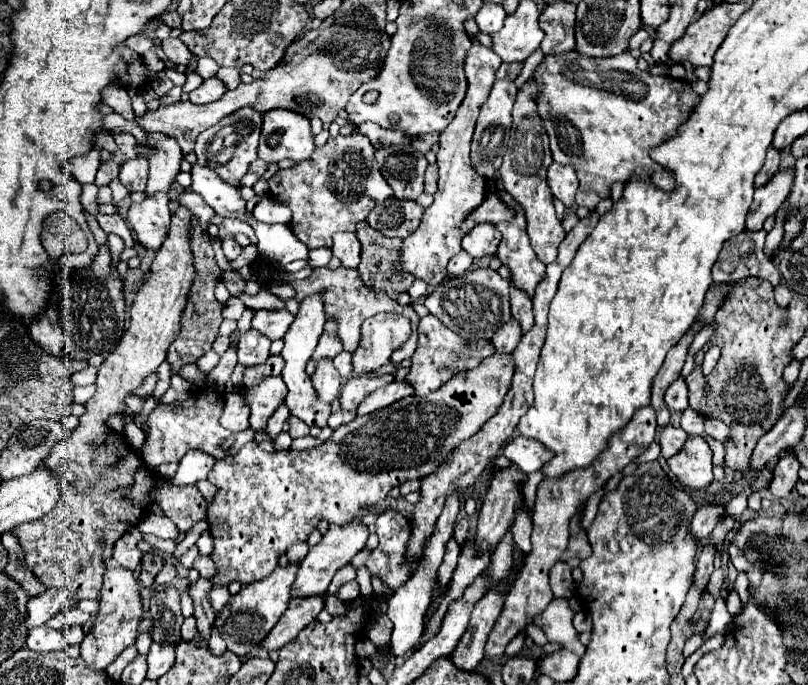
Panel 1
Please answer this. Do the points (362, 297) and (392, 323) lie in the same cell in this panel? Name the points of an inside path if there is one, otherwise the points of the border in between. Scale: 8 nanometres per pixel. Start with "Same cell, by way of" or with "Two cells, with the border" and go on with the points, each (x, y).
Two cells, with the border (359, 347), (362, 336), (361, 326), (372, 315), (397, 313), (406, 316), (410, 320), (410, 335), (408, 335), (408, 340), (392, 353), (390, 362)

